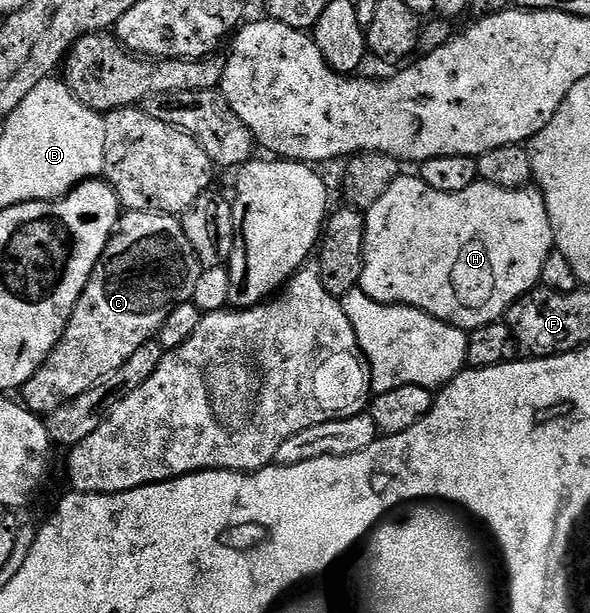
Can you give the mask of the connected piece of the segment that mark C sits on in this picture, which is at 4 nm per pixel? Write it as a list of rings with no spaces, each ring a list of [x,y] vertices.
[[[125,212],[86,283],[76,310],[70,315],[66,331],[40,370],[25,383],[22,390],[24,408],[37,415],[53,413],[58,411],[58,407],[70,403],[70,399],[78,399],[78,395],[90,391],[90,387],[114,375],[114,371],[129,361],[134,351],[142,347],[142,343],[153,340],[159,334],[173,305],[192,300],[201,272],[198,255],[192,251],[183,224],[175,216],[167,213]]]

